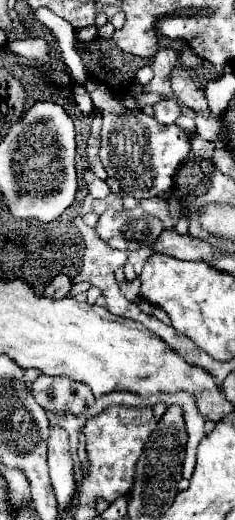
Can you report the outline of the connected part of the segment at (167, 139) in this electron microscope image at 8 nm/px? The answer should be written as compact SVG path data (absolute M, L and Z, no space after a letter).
M87 80L85 88L91 94L93 104L103 112L99 158L109 178L117 180L121 190L137 200L155 198L167 192L173 184L173 174L177 166L191 150L191 140L185 136L185 132L177 124L165 126L159 124L153 116L121 106L119 100L115 100L111 92L105 90L107 86L97 80Z

